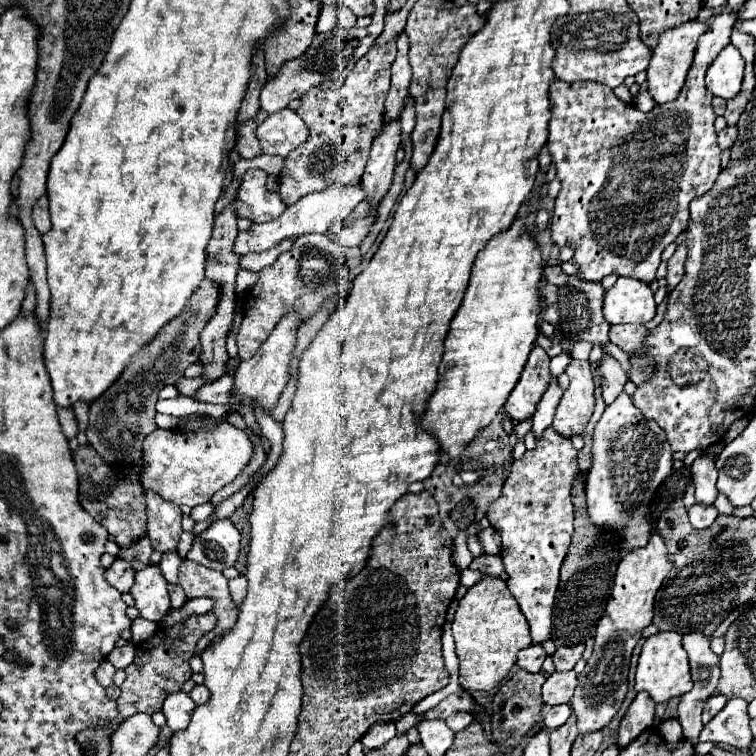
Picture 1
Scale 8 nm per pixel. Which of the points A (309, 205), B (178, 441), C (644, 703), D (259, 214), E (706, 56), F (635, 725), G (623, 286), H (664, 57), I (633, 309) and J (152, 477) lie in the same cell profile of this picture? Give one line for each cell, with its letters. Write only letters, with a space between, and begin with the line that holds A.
A
B J
C F
D
E
G I
H

